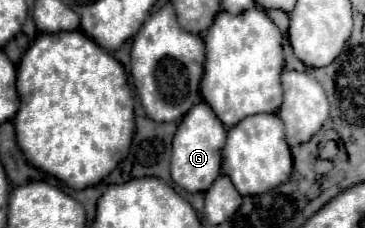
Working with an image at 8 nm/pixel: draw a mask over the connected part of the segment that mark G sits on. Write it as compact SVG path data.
M201 101L191 107L191 111L183 117L173 137L173 155L171 155L171 179L175 185L189 193L207 191L211 183L221 173L221 149L225 145L227 131L223 123L215 117L211 107Z

